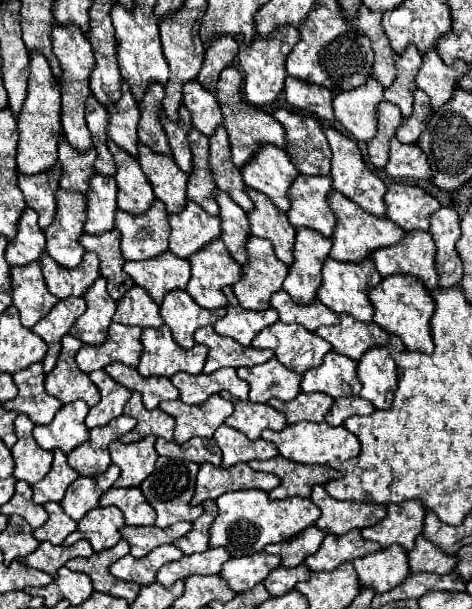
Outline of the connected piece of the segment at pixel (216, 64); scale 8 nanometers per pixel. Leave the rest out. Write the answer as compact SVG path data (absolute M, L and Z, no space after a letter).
M217 35L215 39L211 39L205 47L205 61L197 81L211 91L219 79L219 73L225 69L225 65L229 65L235 59L235 55L237 41L231 35Z

